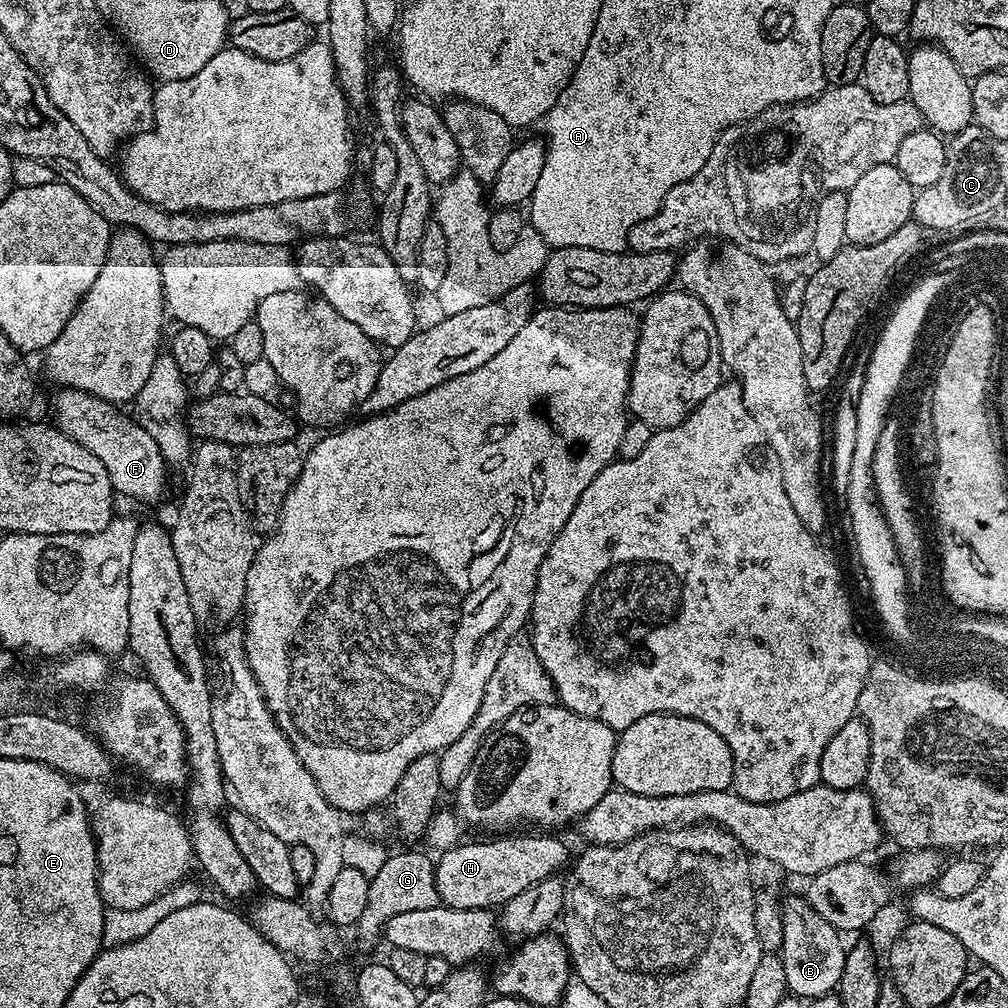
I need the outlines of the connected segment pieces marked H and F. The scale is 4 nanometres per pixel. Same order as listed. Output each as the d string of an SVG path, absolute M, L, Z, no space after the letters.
M500 834L488 838L485 844L467 844L461 842L452 848L445 848L435 861L436 889L440 895L440 904L445 908L458 910L474 910L475 908L495 909L503 906L508 900L520 894L532 884L542 882L548 876L555 876L564 863L567 865L568 848L559 840L556 834L536 834L540 836L512 836L516 834Z
M61 387L53 402L56 411L55 427L71 436L78 446L86 446L110 474L110 482L117 493L132 500L156 500L164 492L168 480L169 465L164 463L158 444L131 415L123 416L117 405L77 388Z

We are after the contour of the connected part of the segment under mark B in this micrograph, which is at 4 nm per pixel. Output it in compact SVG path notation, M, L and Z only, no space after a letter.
M803 895L792 896L788 901L785 899L780 913L782 914L782 946L778 955L786 970L786 982L789 991L803 1000L813 1000L833 993L839 987L842 970L845 969L847 947L842 942L842 934L810 907Z

